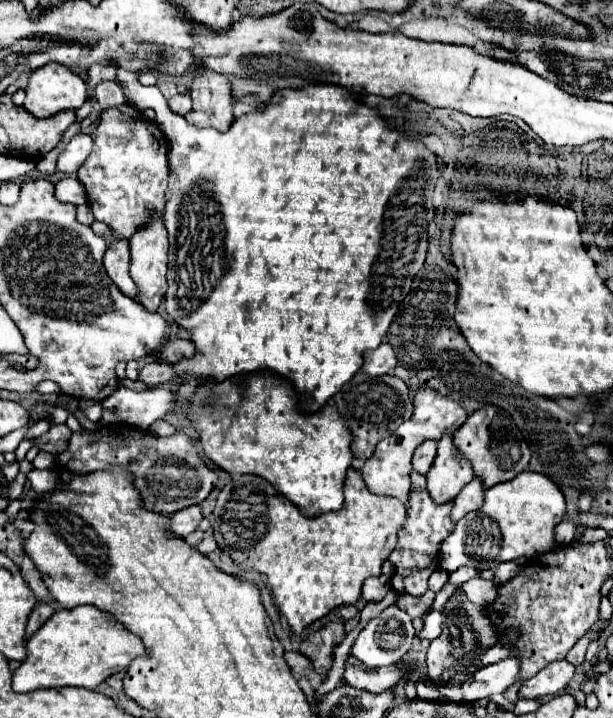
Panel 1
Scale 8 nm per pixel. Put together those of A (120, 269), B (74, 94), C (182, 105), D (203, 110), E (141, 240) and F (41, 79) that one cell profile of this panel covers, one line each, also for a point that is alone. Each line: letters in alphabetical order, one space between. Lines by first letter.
A
B F
C
D
E

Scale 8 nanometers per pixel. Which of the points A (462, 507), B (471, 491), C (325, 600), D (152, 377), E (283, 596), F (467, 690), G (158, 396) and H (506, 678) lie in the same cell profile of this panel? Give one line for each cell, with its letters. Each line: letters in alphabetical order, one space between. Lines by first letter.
A B
C E
D
F H
G

